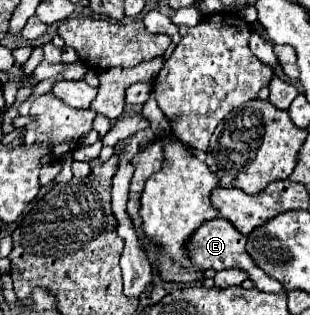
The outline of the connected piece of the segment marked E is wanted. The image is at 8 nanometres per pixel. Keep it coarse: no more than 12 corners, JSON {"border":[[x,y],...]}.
{"border":[[224,218],[202,222],[186,240],[202,270],[242,268],[262,292],[286,294],[246,254],[246,238]]}

